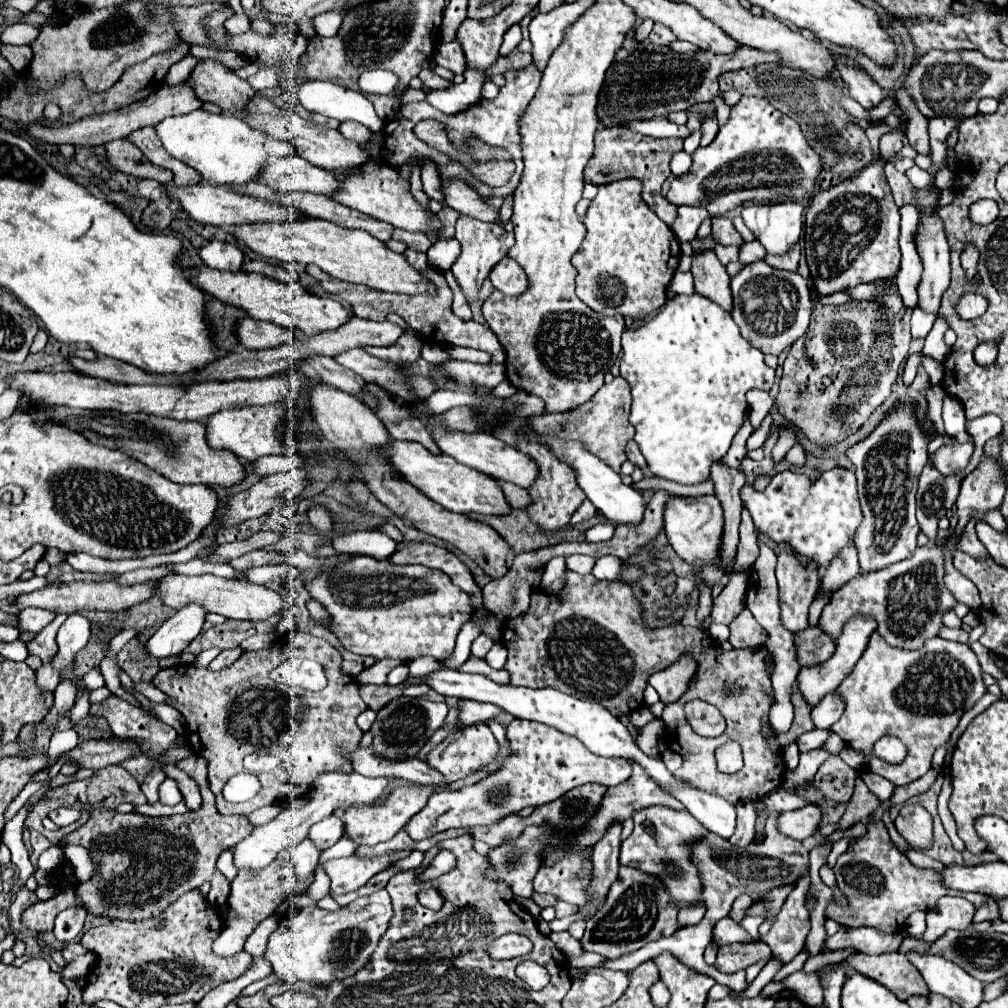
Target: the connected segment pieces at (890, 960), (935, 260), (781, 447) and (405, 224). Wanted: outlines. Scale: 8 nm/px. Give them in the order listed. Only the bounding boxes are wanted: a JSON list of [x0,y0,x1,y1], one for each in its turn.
[[846,952,928,1000],[916,184,950,314],[772,426,796,462],[332,160,440,232]]

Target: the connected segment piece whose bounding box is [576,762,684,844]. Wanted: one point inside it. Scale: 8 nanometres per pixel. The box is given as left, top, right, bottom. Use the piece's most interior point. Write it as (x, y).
(640, 791)

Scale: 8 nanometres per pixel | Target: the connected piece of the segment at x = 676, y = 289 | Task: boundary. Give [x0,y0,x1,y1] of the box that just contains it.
[668,272,694,294]

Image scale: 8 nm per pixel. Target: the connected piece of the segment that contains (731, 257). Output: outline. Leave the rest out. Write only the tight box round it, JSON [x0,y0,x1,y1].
[714,246,738,266]

